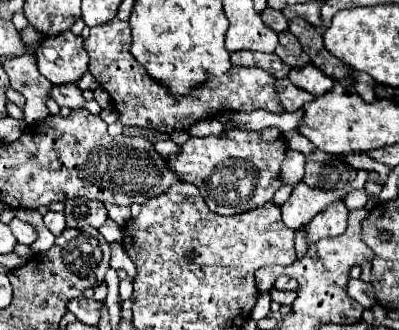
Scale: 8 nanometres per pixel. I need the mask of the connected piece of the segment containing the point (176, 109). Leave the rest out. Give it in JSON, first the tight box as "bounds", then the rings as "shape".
{"bounds":[84,19,284,133],"shape":[[[112,19],[104,25],[92,27],[90,37],[84,41],[84,49],[90,55],[90,73],[108,91],[112,105],[118,113],[122,125],[156,129],[162,133],[172,133],[176,129],[188,129],[200,119],[212,119],[220,111],[256,111],[266,109],[270,113],[284,113],[278,103],[278,93],[274,89],[274,77],[256,67],[232,67],[226,75],[206,81],[186,97],[170,95],[160,83],[148,77],[146,69],[130,53],[130,25],[120,19]]]}

